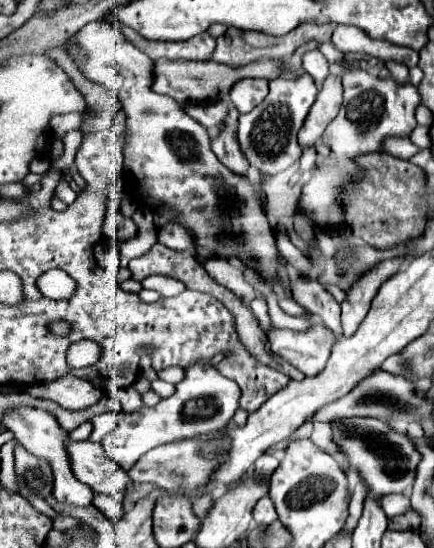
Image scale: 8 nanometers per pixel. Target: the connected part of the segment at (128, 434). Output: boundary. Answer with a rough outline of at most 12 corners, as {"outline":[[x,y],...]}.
{"outline":[[209,364],[157,406],[121,412],[103,440],[131,470],[161,444],[227,426],[241,390]]}

